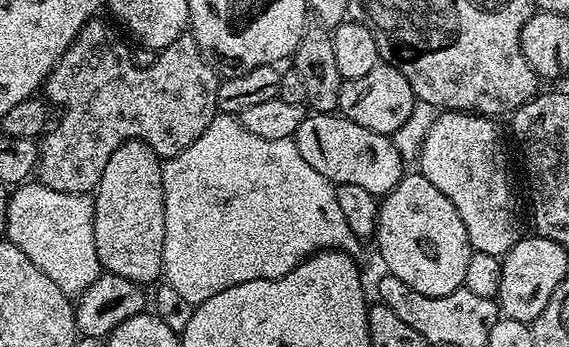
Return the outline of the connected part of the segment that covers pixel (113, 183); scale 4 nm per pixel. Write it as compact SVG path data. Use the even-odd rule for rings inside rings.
M123 142L106 160L106 172L102 172L102 180L97 184L94 191L94 244L98 248L98 260L101 267L109 274L126 276L126 280L134 280L141 284L149 284L164 273L164 221L166 220L166 208L164 207L164 168L162 159L157 156L145 142Z

